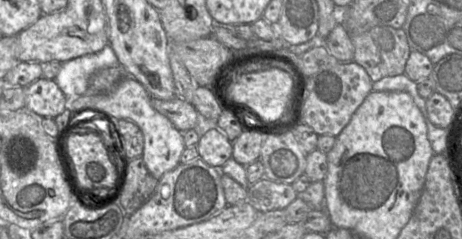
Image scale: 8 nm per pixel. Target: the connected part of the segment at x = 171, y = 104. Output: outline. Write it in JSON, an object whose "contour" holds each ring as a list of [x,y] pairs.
{"contour":[[[174,97],[171,100],[152,98],[151,104],[181,132],[193,129],[197,125],[198,111],[191,103],[180,97]]]}

